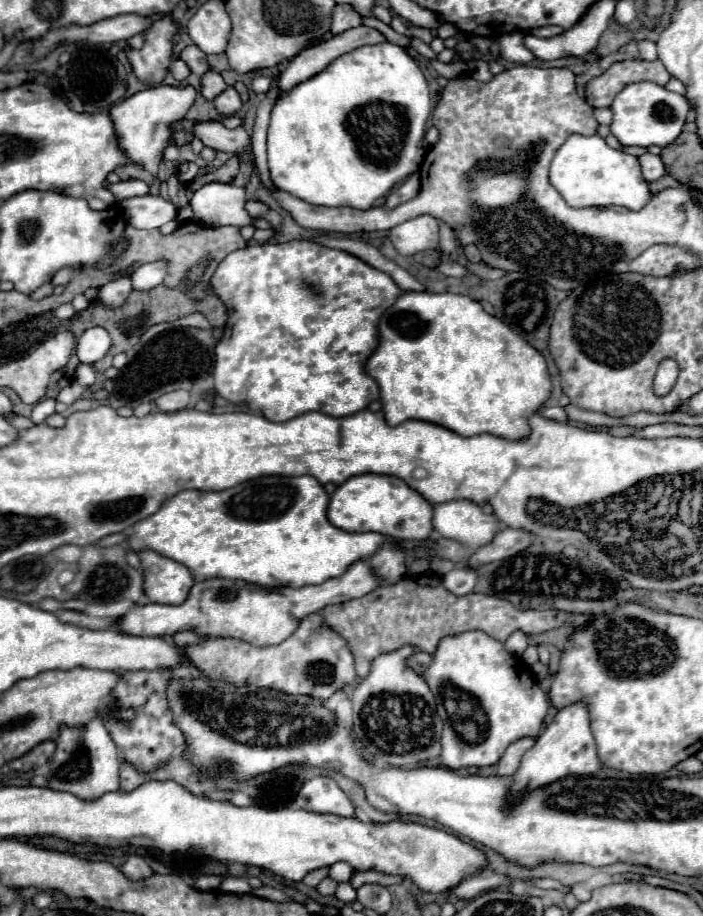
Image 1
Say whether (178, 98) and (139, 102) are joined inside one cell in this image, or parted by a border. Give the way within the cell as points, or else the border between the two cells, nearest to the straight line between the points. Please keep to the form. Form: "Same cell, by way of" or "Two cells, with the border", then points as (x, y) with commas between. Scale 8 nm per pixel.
Same cell, by way of (159, 97)

